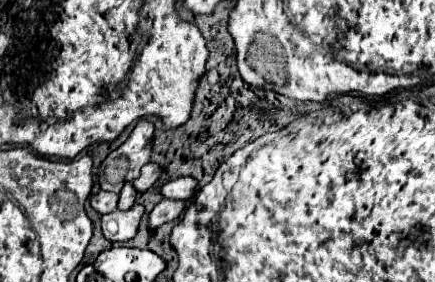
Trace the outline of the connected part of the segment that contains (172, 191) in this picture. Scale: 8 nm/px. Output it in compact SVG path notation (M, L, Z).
M179 177L179 179L167 181L161 187L161 193L167 199L189 199L189 197L197 195L197 185L199 183L195 177Z

